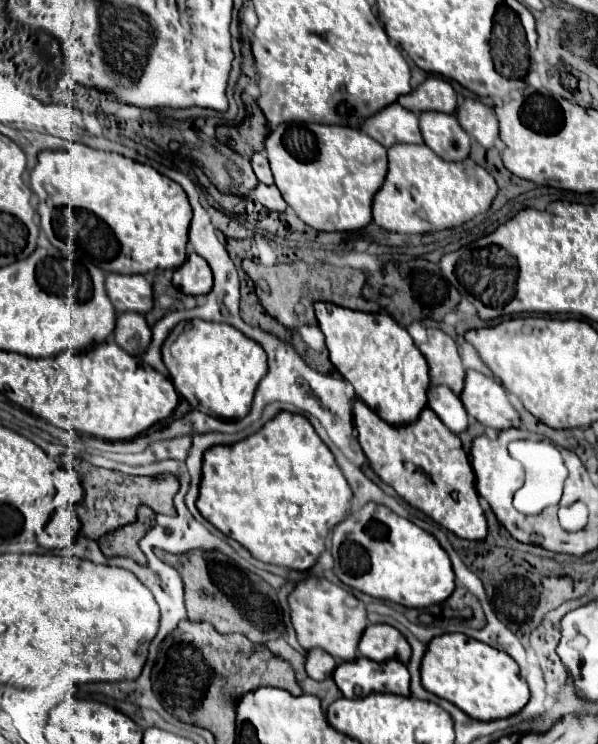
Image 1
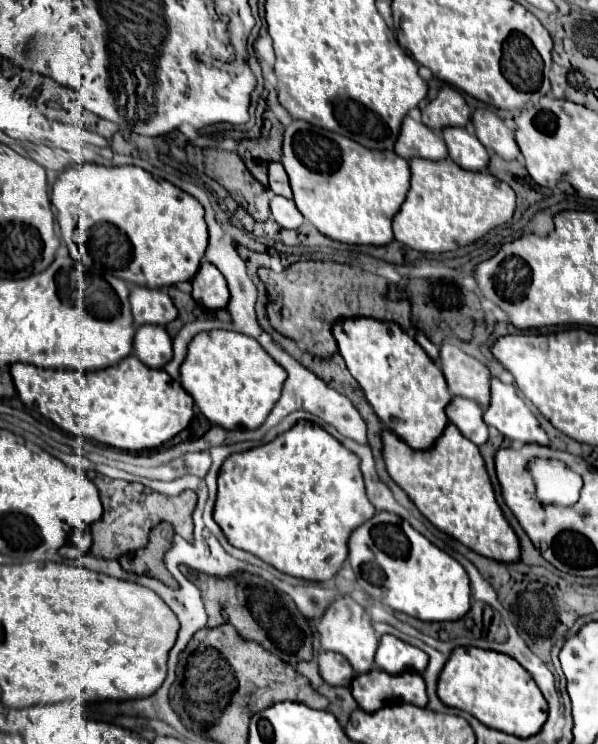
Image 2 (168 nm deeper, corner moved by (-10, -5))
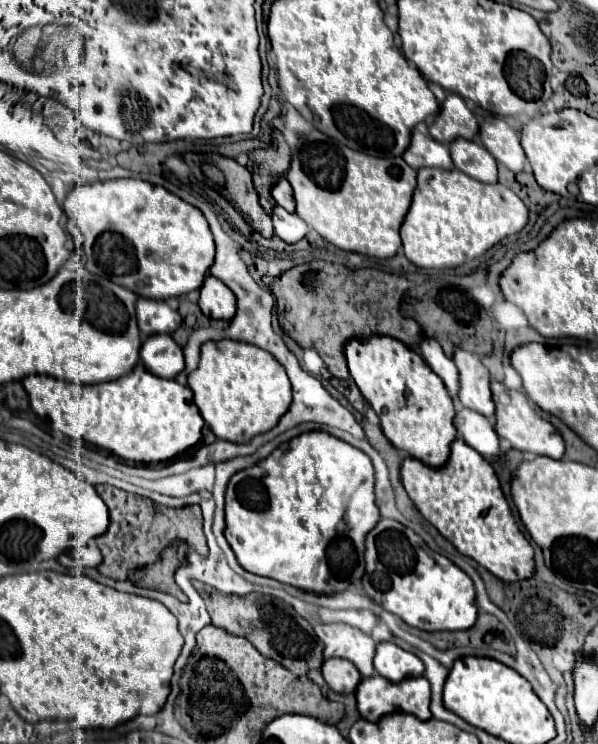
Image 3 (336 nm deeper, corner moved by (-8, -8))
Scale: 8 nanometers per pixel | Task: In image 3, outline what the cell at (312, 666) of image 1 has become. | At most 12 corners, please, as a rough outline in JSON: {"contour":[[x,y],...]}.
{"contour":[[327,658],[321,674],[339,694],[355,692],[361,674],[353,662]]}

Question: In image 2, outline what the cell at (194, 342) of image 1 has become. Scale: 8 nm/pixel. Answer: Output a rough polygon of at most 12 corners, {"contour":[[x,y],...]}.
{"contour":[[251,337],[189,343],[181,385],[223,429],[257,429],[287,371]]}

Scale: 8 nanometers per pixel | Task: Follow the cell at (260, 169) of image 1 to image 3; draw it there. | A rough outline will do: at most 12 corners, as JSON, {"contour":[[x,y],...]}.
{"contour":[[281,176],[271,196],[287,212],[295,212],[291,184]]}

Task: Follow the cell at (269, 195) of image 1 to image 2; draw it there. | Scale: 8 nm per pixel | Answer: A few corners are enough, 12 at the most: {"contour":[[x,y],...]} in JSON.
{"contour":[[273,195],[271,217],[283,229],[299,229],[305,219],[289,199]]}

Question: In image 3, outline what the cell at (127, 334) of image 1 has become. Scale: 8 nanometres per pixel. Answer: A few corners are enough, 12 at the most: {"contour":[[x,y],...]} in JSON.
{"contour":[[149,336],[141,364],[155,376],[175,378],[183,350],[171,336]]}

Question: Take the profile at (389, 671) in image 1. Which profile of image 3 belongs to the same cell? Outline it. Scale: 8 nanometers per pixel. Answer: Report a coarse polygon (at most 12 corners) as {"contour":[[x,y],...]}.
{"contour":[[363,678],[357,710],[365,720],[409,712],[429,720],[429,682]]}

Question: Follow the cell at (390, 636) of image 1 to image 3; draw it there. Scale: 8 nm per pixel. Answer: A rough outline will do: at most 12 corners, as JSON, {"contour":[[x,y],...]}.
{"contour":[[377,644],[375,670],[387,680],[421,676],[425,666],[397,644]]}

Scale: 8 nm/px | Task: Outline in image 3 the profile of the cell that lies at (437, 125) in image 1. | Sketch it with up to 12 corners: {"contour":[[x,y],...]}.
{"contour":[[455,138],[449,152],[457,170],[497,182],[497,162],[479,142]]}

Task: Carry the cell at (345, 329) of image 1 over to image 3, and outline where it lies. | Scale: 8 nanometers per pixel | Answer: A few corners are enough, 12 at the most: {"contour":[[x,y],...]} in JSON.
{"contour":[[349,340],[351,378],[391,444],[443,466],[443,380],[401,340]]}

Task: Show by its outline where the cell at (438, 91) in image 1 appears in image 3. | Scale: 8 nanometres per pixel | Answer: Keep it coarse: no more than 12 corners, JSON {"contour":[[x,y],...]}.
{"contour":[[449,92],[429,134],[443,144],[471,140],[477,120],[465,100]]}

